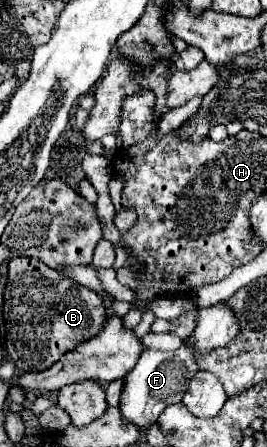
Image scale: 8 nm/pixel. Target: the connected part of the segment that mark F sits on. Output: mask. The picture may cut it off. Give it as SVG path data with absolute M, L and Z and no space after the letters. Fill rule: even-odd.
M226 301L198 307L196 327L188 339L184 339L182 347L176 351L144 351L134 365L132 371L124 377L124 387L120 395L120 415L124 421L144 429L158 421L158 415L174 403L180 403L190 379L198 373L198 357L208 355L218 347L226 347L240 333L240 323Z

